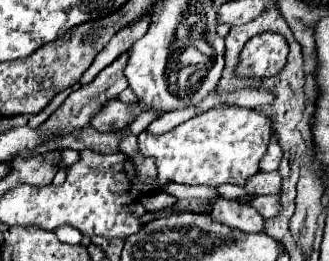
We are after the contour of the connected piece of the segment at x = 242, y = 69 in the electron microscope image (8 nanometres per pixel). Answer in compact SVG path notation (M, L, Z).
M258 33L244 45L236 73L250 79L272 77L284 67L286 55L288 43L280 33Z

